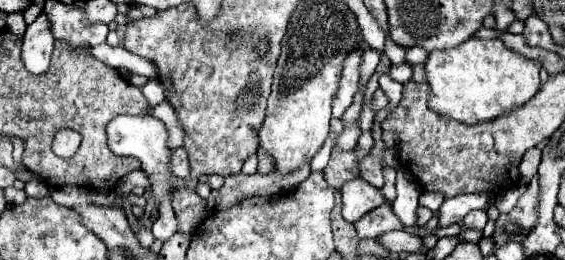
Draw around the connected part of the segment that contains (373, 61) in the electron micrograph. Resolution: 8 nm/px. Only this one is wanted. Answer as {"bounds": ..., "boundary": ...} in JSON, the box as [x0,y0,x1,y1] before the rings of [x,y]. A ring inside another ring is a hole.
{"bounds":[361,50,379,84],"boundary":[[[363,50],[363,64],[361,64],[361,84],[367,82],[375,68],[379,64],[379,52],[377,50]]]}

